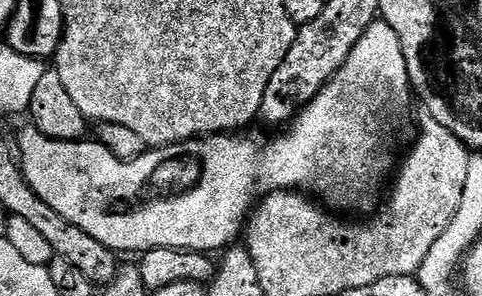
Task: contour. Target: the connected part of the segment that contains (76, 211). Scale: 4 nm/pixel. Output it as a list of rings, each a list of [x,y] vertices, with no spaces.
[[[377,19],[364,31],[363,37],[356,43],[354,50],[348,55],[347,61],[343,63],[338,73],[311,99],[307,107],[290,121],[288,128],[282,131],[287,131],[287,133],[280,134],[272,141],[264,141],[260,137],[242,137],[246,135],[235,135],[234,133],[216,133],[208,137],[195,137],[192,141],[182,141],[178,145],[154,147],[134,161],[125,161],[108,151],[108,147],[102,145],[98,139],[92,139],[92,141],[88,141],[89,139],[54,141],[52,138],[41,134],[38,129],[30,127],[27,128],[27,133],[19,135],[19,150],[17,149],[17,152],[20,154],[22,173],[26,176],[26,182],[32,187],[34,194],[40,199],[44,199],[44,203],[48,203],[48,207],[56,210],[56,215],[64,215],[64,219],[68,219],[68,223],[76,223],[76,227],[80,227],[80,231],[88,231],[88,235],[92,235],[92,239],[96,239],[96,243],[104,243],[104,247],[113,249],[115,254],[135,253],[135,255],[141,255],[150,249],[168,247],[169,249],[191,249],[197,253],[210,255],[213,254],[213,249],[222,251],[235,244],[239,240],[256,202],[263,197],[269,197],[272,193],[302,191],[307,185],[311,189],[309,192],[315,198],[323,197],[327,201],[325,204],[334,211],[358,209],[361,205],[368,204],[377,195],[382,180],[386,176],[389,178],[395,168],[394,157],[390,154],[390,136],[397,131],[398,124],[405,119],[406,108],[410,105],[410,97],[412,101],[410,76],[408,75],[408,67],[404,63],[404,51],[400,51],[400,39],[396,39],[396,31],[392,31],[392,27],[388,27],[386,21]]]

